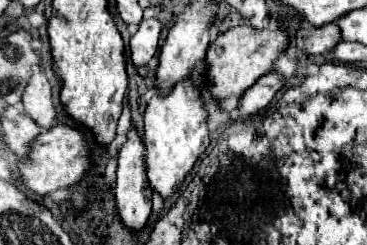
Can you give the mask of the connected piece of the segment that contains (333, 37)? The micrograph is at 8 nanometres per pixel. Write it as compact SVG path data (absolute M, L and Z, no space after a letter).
M328 23L328 25L322 25L322 27L316 27L316 29L302 29L298 35L296 35L296 45L298 49L310 53L310 55L320 55L320 53L328 53L332 51L338 41L342 39L338 27L338 23Z

